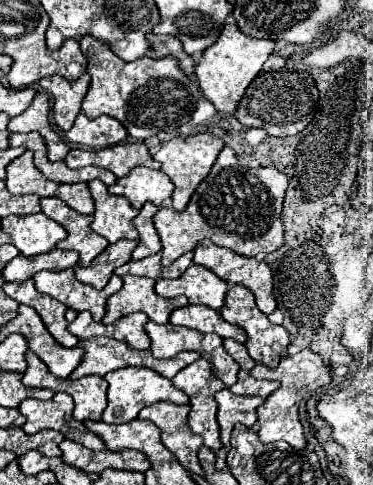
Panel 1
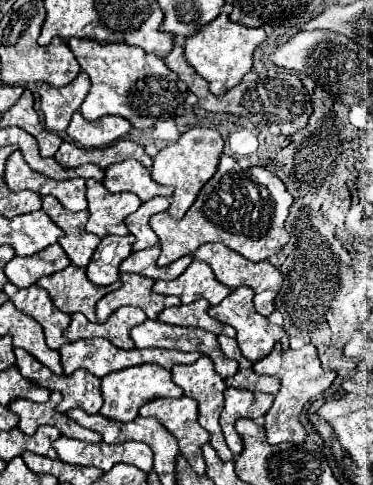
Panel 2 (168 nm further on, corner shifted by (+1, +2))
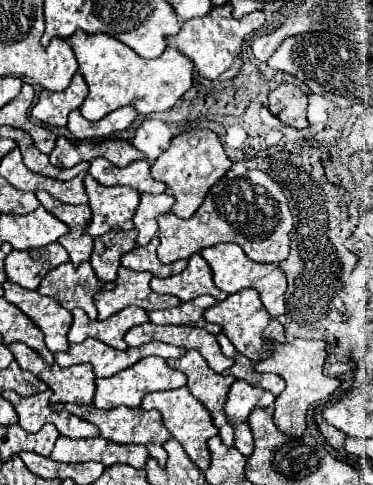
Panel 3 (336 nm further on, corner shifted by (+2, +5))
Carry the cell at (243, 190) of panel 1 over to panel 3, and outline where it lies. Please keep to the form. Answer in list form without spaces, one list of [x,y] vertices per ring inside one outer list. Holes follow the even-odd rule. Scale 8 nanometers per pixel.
[[[229,169],[227,175],[209,189],[203,205],[189,219],[179,219],[169,211],[159,215],[157,221],[161,241],[157,257],[161,263],[189,259],[193,253],[215,243],[237,243],[245,255],[257,263],[279,263],[289,255],[289,231],[293,221],[287,209],[287,197],[281,187],[259,169],[247,171],[245,175],[235,175],[235,171]]]

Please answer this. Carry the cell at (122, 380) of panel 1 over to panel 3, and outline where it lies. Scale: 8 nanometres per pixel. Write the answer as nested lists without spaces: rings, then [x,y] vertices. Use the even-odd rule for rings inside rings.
[[[145,357],[141,361],[137,361],[135,365],[111,375],[111,377],[105,377],[105,379],[97,379],[97,391],[95,391],[95,407],[99,409],[115,409],[119,405],[125,405],[125,407],[139,407],[141,405],[141,399],[151,393],[151,391],[167,391],[167,389],[179,389],[187,383],[185,375],[177,369],[171,369],[167,365],[165,359],[161,357]]]

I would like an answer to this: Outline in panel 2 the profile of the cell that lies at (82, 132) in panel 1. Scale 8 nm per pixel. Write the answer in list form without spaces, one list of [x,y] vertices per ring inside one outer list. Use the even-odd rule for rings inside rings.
[[[76,112],[68,126],[68,136],[74,142],[114,142],[120,136],[128,134],[132,124],[122,116],[102,116],[94,122],[88,122],[82,118],[80,112]]]

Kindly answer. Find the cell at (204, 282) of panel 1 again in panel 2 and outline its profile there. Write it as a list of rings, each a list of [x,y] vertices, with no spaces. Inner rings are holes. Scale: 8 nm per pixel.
[[[192,260],[192,264],[184,270],[184,274],[180,274],[176,280],[158,280],[154,282],[152,288],[156,294],[164,294],[164,296],[178,296],[182,300],[182,304],[190,304],[194,300],[208,300],[212,306],[220,304],[228,294],[228,286],[220,284],[216,280],[216,276],[212,274],[212,268],[206,262],[200,260]]]

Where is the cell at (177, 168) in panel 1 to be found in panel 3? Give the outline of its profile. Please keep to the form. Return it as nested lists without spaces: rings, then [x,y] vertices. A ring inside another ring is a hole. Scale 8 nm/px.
[[[191,129],[185,133],[179,133],[167,151],[163,151],[151,165],[151,177],[155,181],[165,183],[175,197],[173,213],[181,219],[189,219],[199,205],[203,203],[205,193],[213,187],[213,183],[223,177],[231,167],[229,157],[225,155],[225,149],[211,129]]]

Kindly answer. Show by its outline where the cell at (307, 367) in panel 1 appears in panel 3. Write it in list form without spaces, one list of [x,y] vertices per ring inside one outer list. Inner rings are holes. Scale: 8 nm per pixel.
[[[295,339],[293,343],[273,343],[273,355],[269,359],[263,359],[255,365],[257,371],[269,371],[269,373],[277,373],[285,379],[285,389],[277,395],[275,399],[275,413],[273,413],[273,421],[279,427],[279,431],[283,435],[293,435],[293,437],[301,437],[305,431],[305,413],[309,409],[309,403],[321,401],[325,397],[329,397],[337,387],[339,387],[339,379],[335,377],[325,377],[323,375],[323,361],[327,357],[325,351],[325,341],[307,341],[307,339]]]

